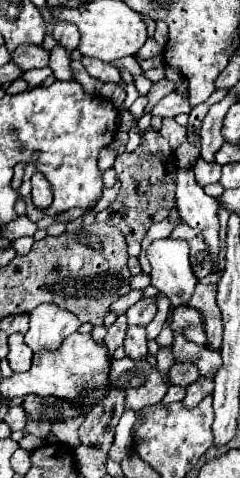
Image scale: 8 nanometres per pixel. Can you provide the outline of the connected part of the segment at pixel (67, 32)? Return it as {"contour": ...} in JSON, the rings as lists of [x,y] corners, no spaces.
{"contour":[[[56,21],[54,29],[52,29],[52,37],[58,41],[58,45],[66,47],[68,51],[76,49],[78,47],[78,41],[80,41],[80,31],[76,25],[72,23],[66,23],[66,21]]]}

